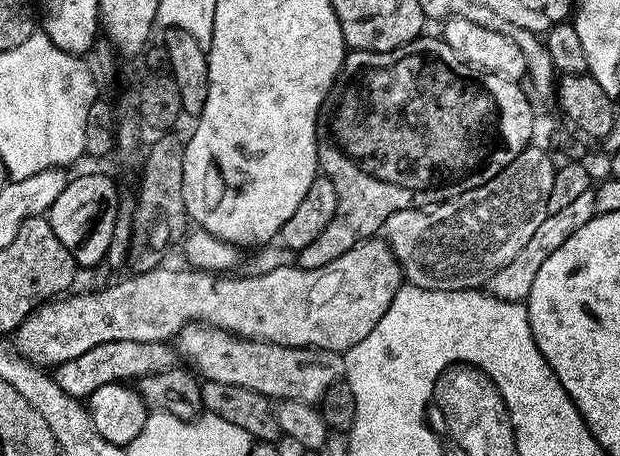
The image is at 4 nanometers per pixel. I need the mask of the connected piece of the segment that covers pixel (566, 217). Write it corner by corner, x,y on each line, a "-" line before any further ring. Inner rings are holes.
594,191
581,194
570,206
565,206
562,210
548,212
545,222
541,222
541,226
537,226
533,238
529,238
529,242
525,242
525,246
521,246
521,254
517,254
517,258
513,258
513,262
501,266
501,270
497,270
491,275
489,281
491,295
509,302
526,301
533,290
533,282
537,278
537,274
541,274
541,265
549,259
549,254
553,254
553,250
558,250
564,242
569,242
569,238
573,238
573,234
577,234
581,230
581,226
585,226
585,222
589,222
595,215
597,213

